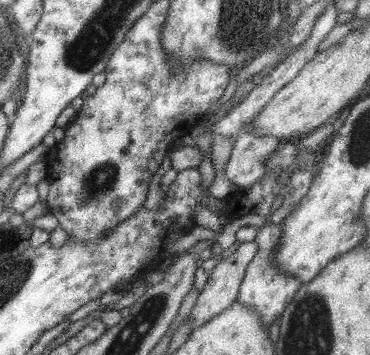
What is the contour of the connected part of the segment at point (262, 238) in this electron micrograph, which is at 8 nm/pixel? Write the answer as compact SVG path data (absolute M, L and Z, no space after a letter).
M265 222L263 226L257 229L257 234L254 238L254 242L257 244L257 252L255 252L255 256L251 258L251 262L246 266L236 298L241 306L253 308L259 314L259 318L261 318L261 322L263 322L265 327L269 327L271 322L275 322L281 316L283 308L289 302L292 302L293 295L297 292L299 286L301 286L299 278L281 272L273 264L273 251L277 247L276 243L279 235L281 235L279 224Z

